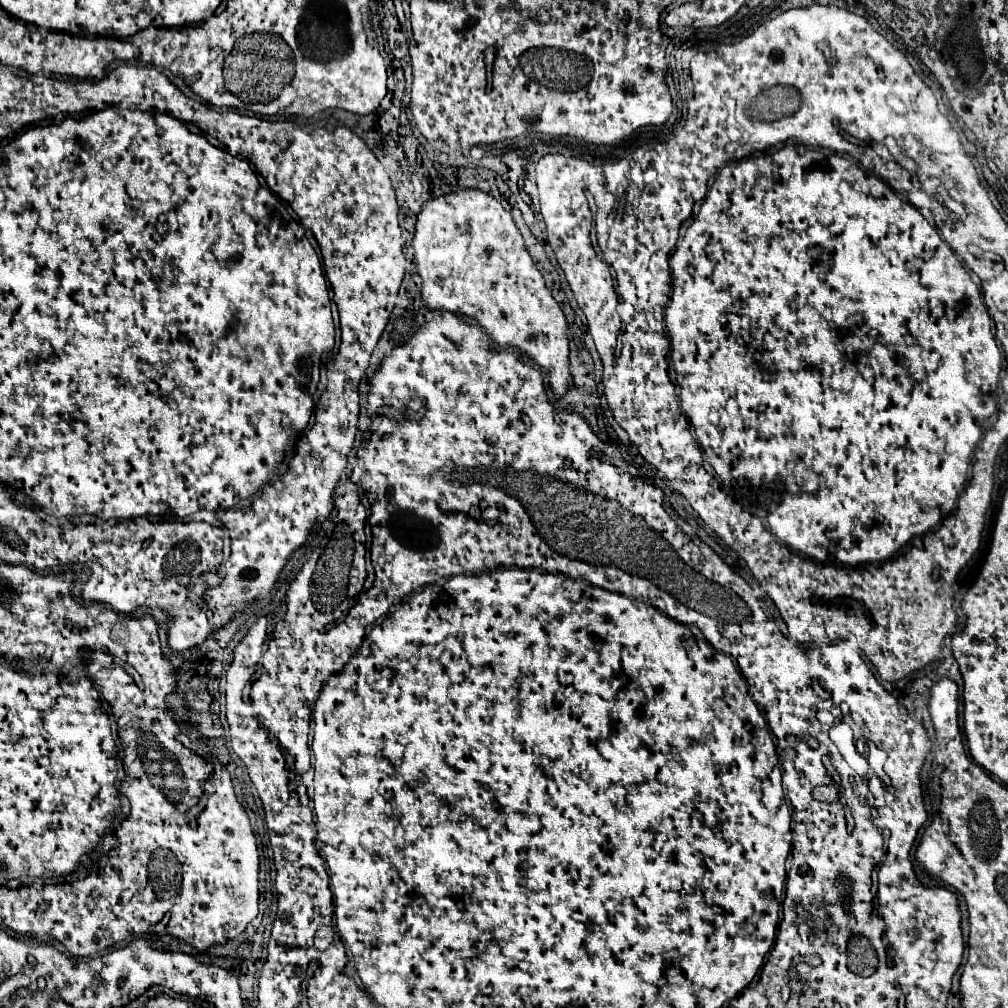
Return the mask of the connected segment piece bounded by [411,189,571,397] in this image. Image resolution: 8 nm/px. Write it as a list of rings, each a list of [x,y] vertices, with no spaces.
[[[459,189],[455,193],[429,199],[417,215],[411,247],[415,251],[417,271],[423,279],[421,301],[427,309],[445,309],[473,317],[499,347],[517,347],[531,363],[539,365],[549,377],[553,395],[565,397],[571,381],[567,319],[529,255],[513,215],[493,195],[479,189]]]

